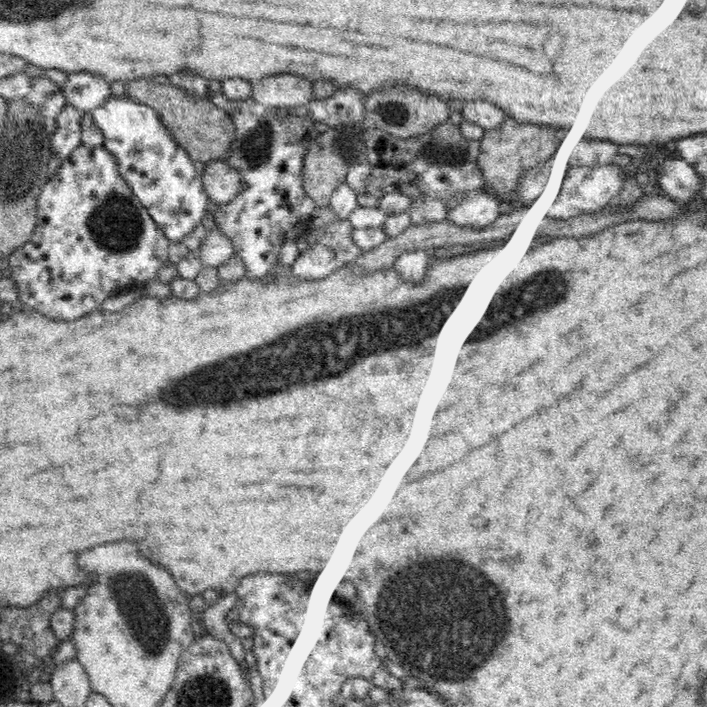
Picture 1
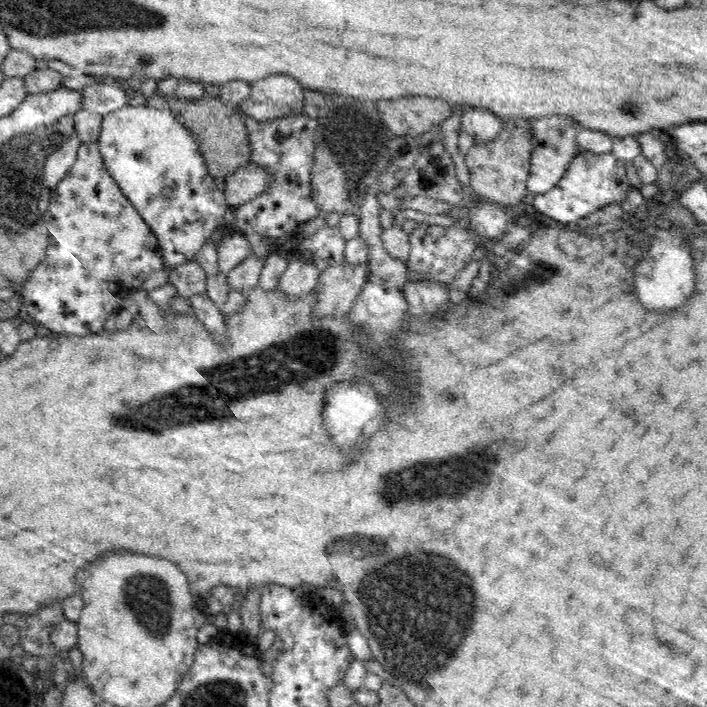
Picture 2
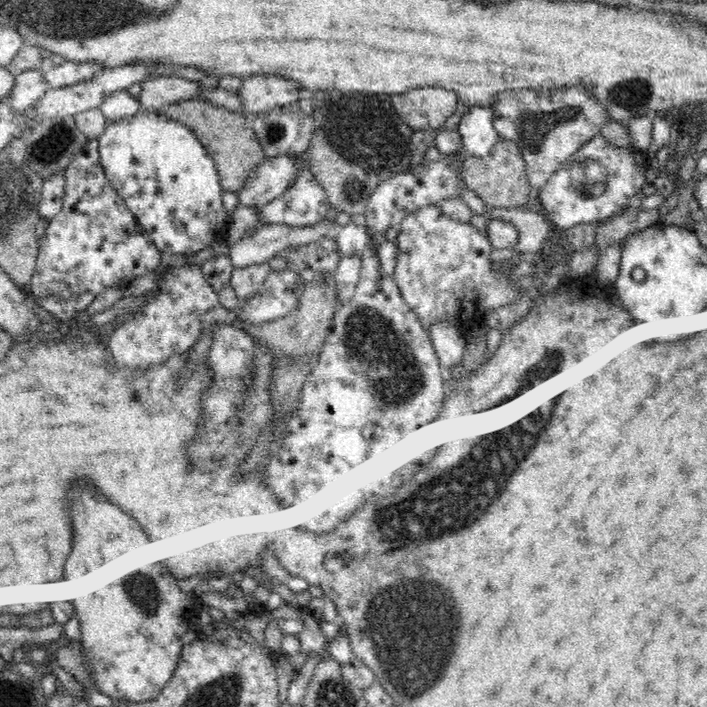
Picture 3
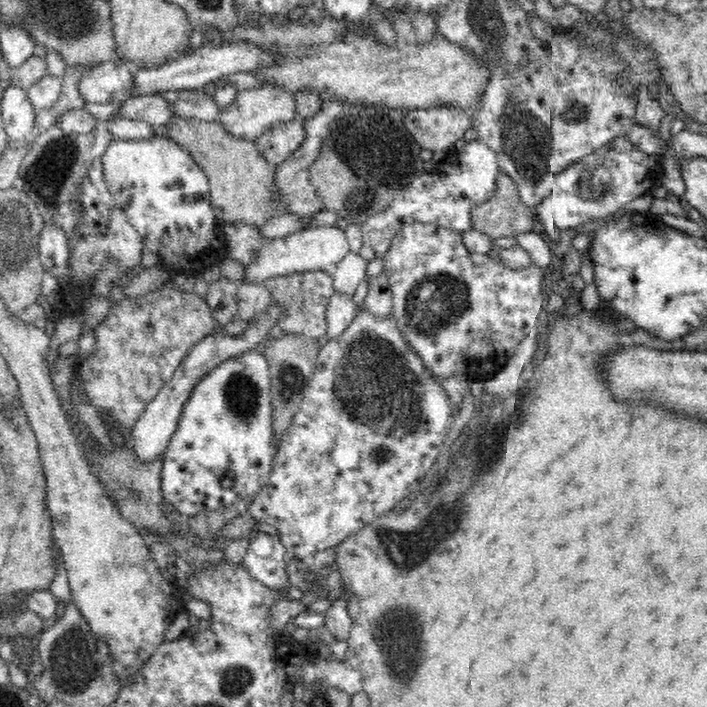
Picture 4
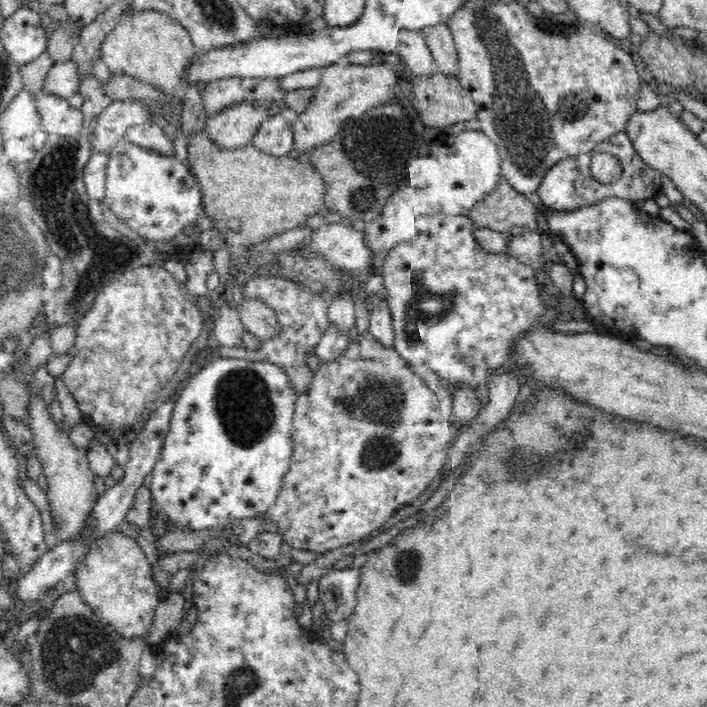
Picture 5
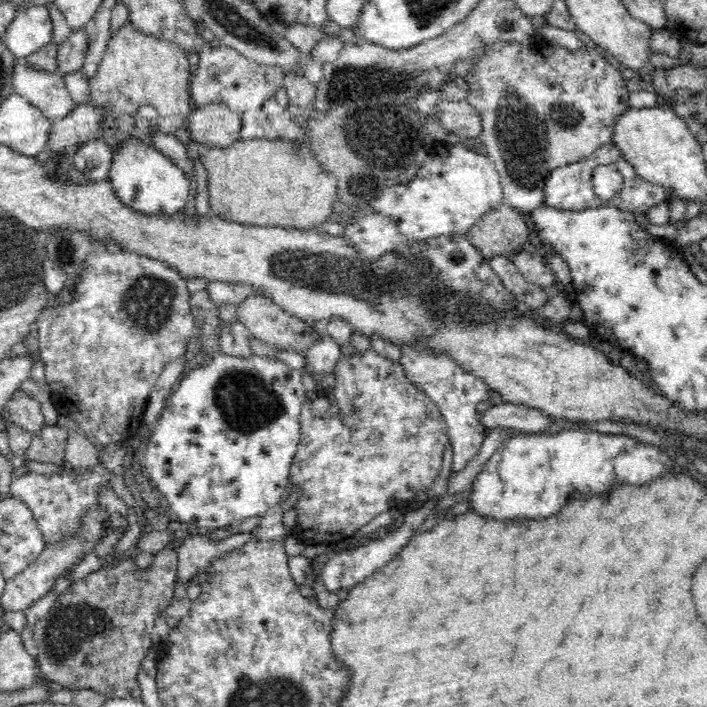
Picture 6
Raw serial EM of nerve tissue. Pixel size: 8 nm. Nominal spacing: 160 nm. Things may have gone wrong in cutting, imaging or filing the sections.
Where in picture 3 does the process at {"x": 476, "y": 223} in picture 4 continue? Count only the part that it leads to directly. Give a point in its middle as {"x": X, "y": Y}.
{"x": 501, "y": 181}

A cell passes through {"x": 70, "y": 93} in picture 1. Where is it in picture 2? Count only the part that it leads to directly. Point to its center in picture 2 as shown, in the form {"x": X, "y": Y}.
{"x": 103, "y": 99}

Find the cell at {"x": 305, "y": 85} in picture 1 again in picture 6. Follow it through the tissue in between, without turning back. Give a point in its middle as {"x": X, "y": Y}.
{"x": 215, "y": 126}

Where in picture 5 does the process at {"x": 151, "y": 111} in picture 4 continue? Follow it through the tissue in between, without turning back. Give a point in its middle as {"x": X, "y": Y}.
{"x": 111, "y": 124}

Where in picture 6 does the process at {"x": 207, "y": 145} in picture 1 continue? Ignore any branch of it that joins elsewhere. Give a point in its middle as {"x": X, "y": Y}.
{"x": 265, "y": 183}

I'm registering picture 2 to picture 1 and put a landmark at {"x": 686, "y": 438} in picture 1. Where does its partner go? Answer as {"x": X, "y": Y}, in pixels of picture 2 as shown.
{"x": 668, "y": 424}

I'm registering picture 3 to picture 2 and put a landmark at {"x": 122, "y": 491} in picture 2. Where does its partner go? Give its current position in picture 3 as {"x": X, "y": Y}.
{"x": 114, "y": 476}

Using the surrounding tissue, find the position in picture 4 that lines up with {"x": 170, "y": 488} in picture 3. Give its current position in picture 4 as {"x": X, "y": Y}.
{"x": 172, "y": 505}

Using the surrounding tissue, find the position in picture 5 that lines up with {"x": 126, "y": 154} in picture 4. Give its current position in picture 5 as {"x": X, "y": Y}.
{"x": 127, "y": 155}

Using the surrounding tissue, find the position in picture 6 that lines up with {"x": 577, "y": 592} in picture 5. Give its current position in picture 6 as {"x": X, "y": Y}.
{"x": 577, "y": 602}

